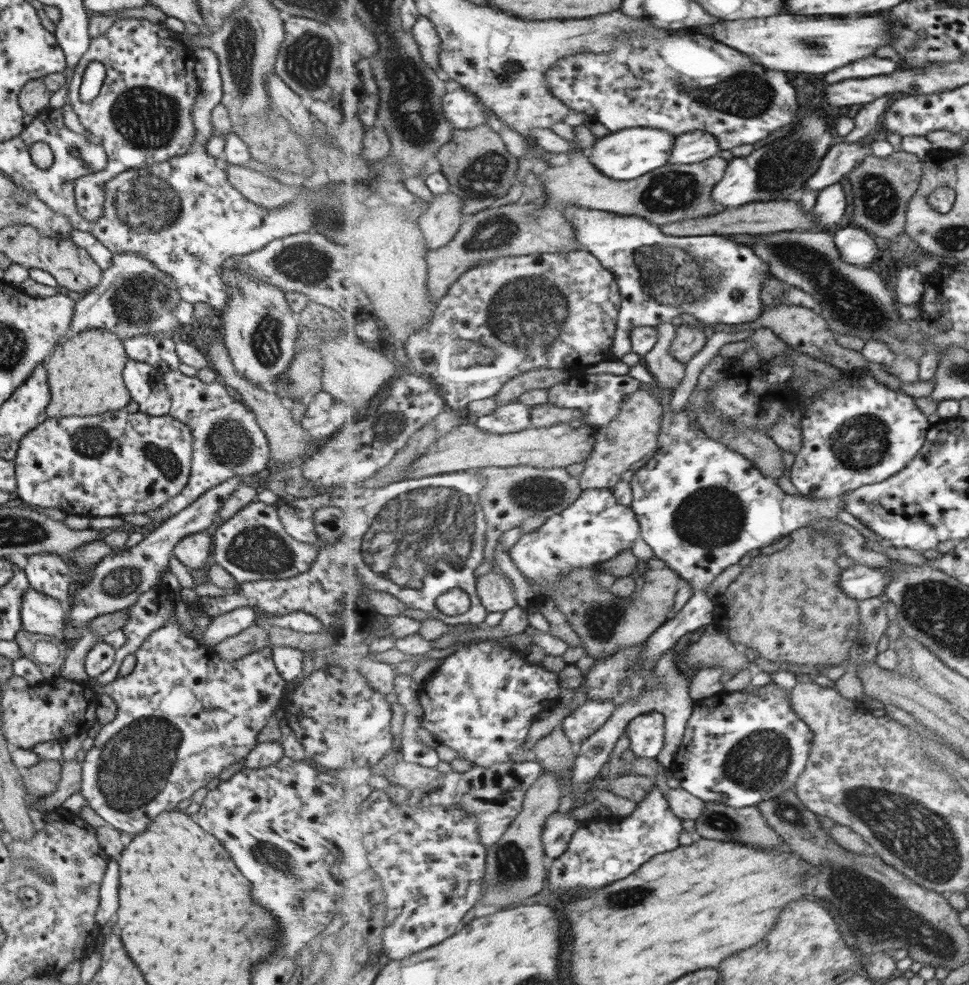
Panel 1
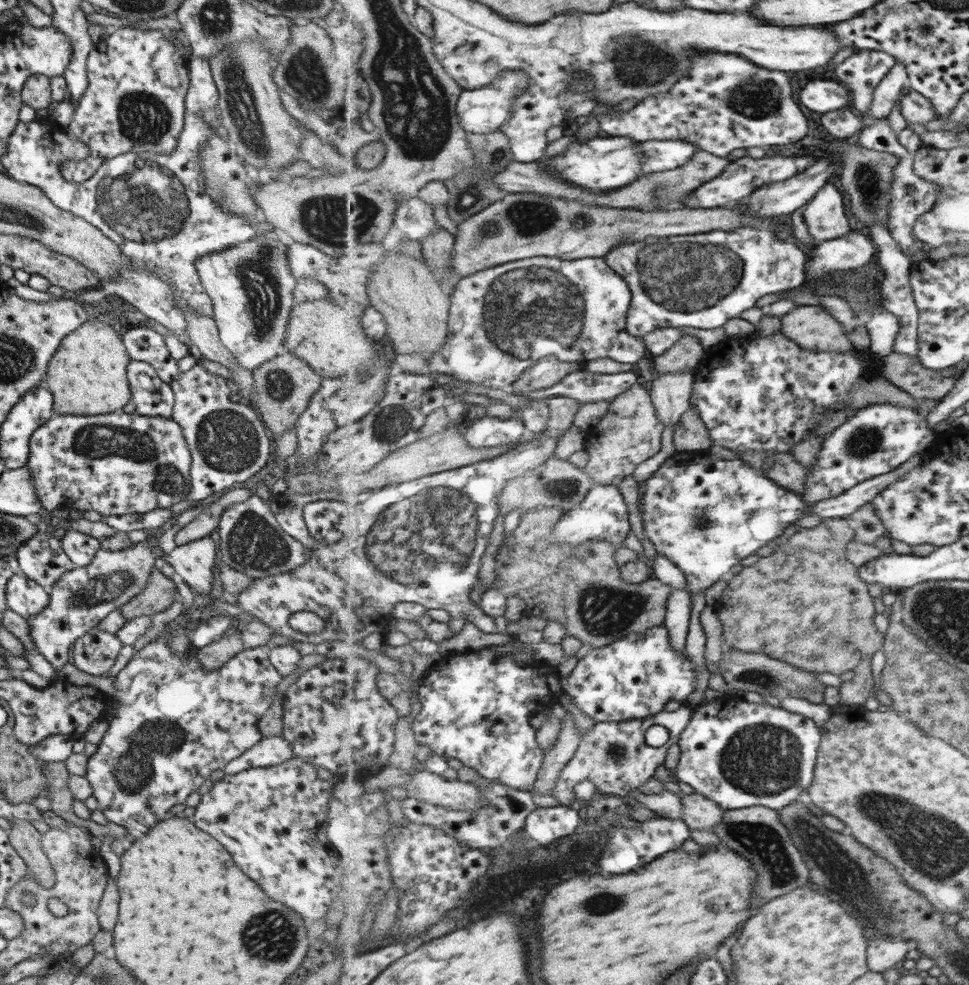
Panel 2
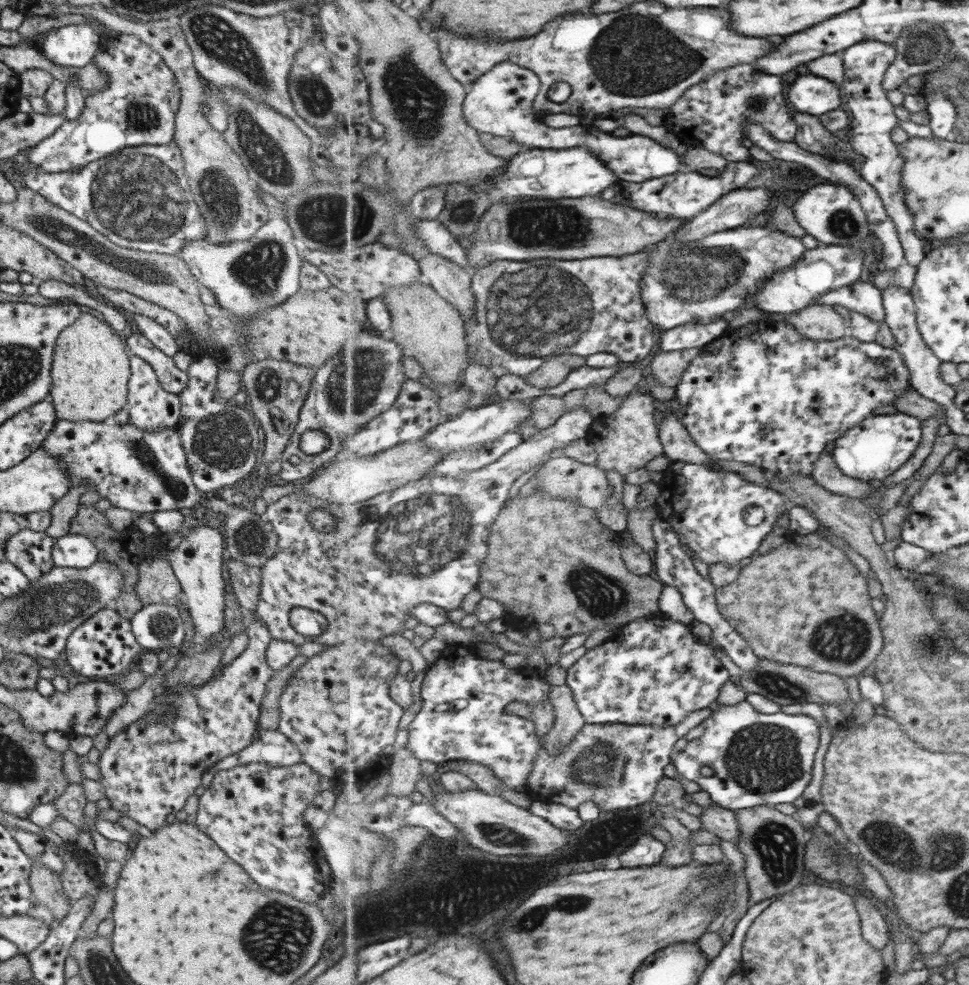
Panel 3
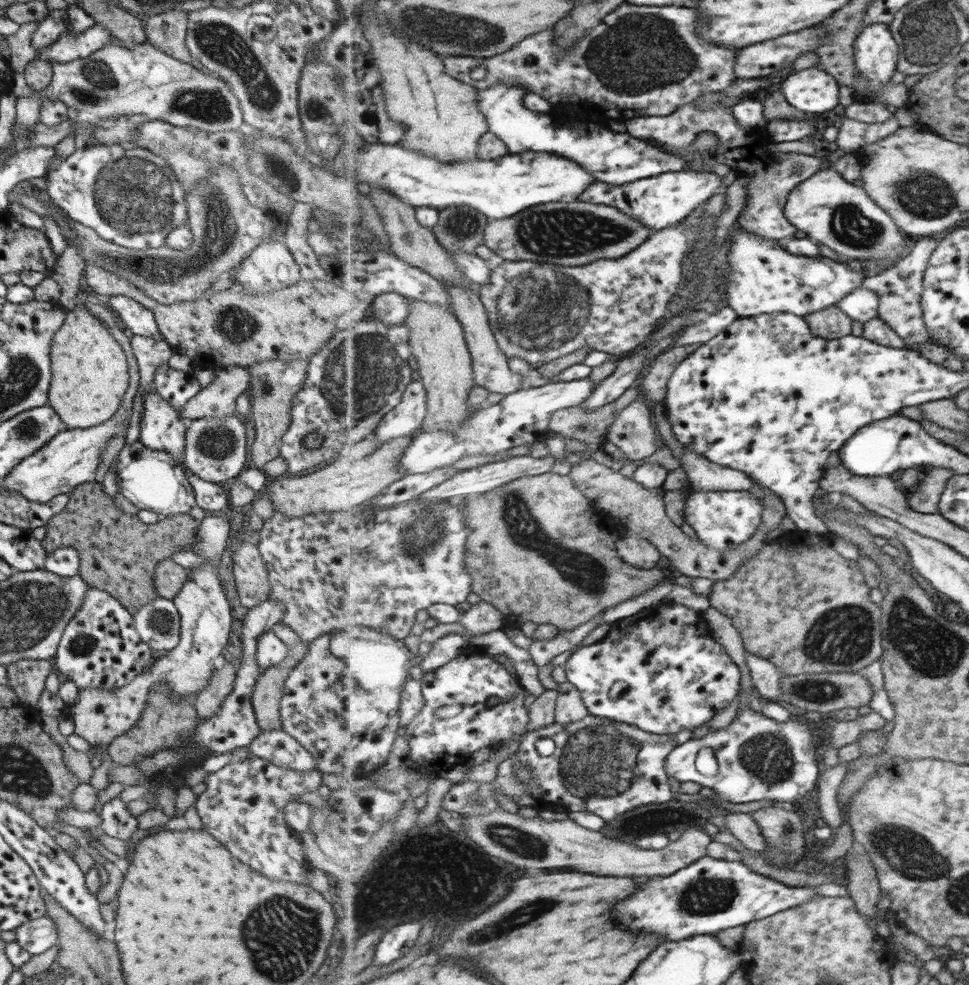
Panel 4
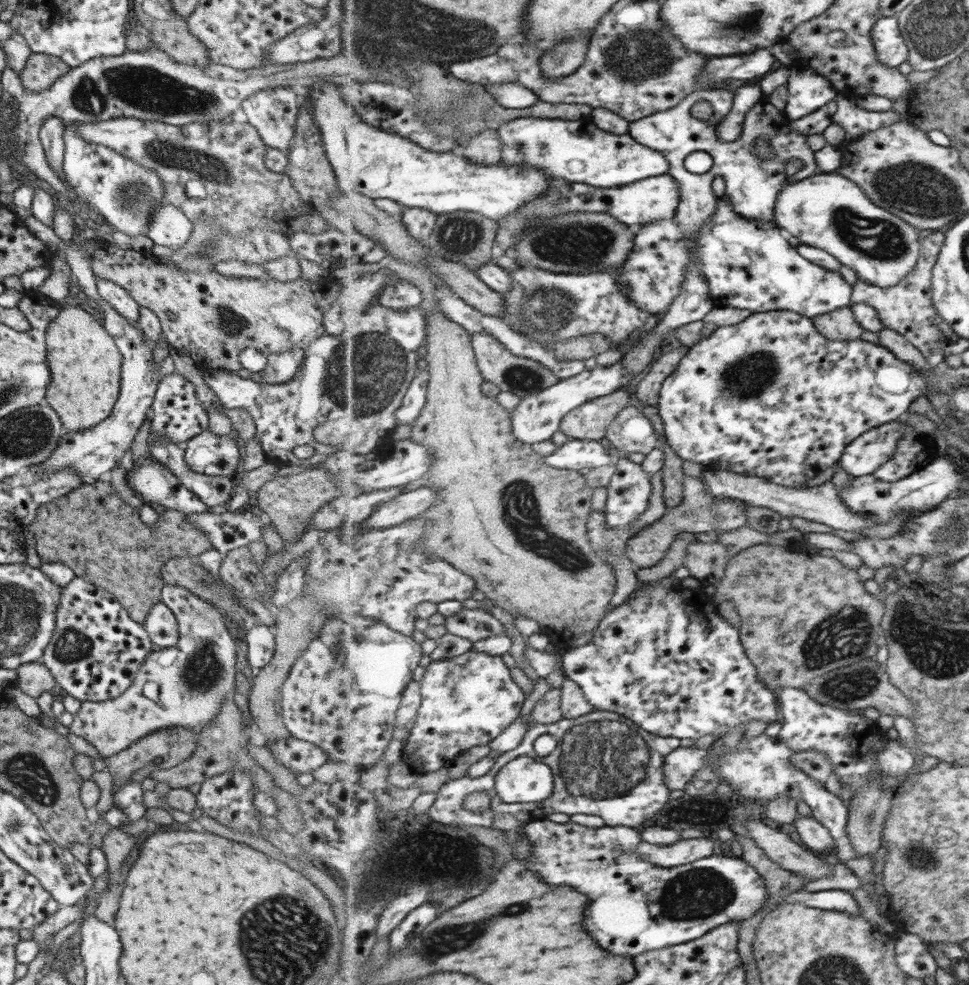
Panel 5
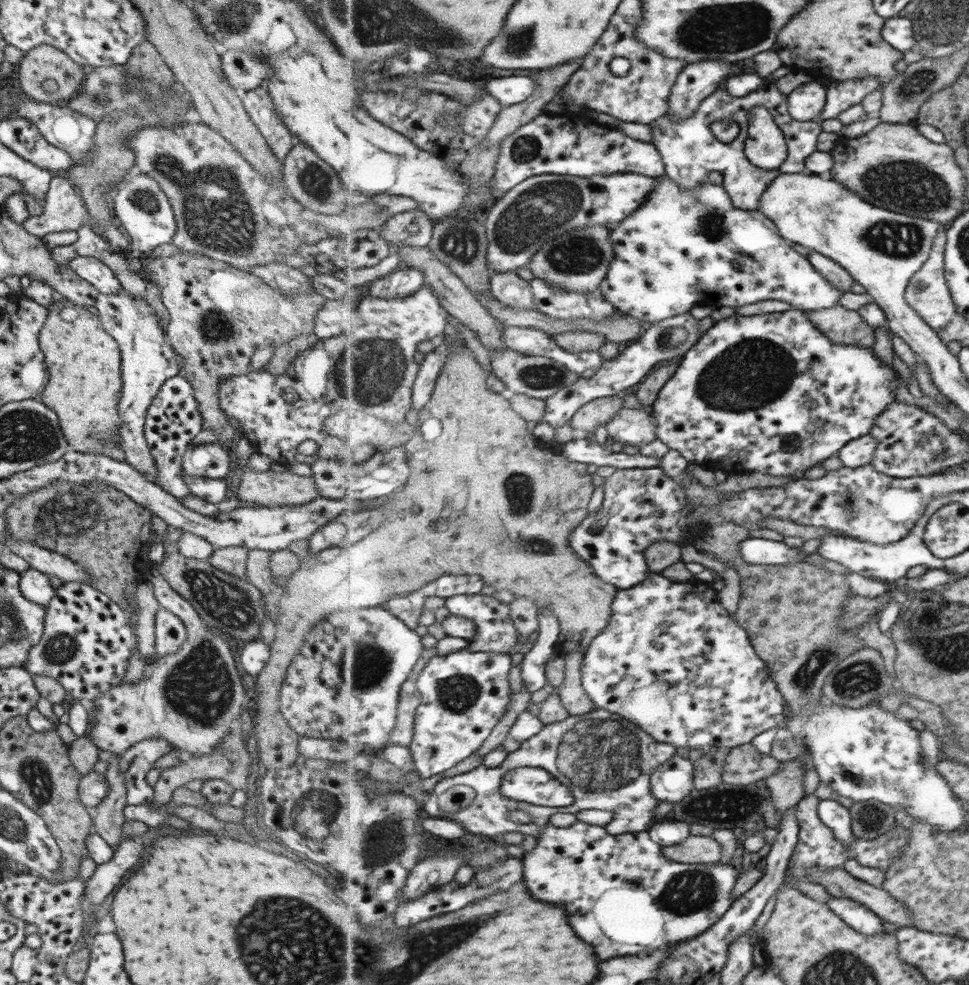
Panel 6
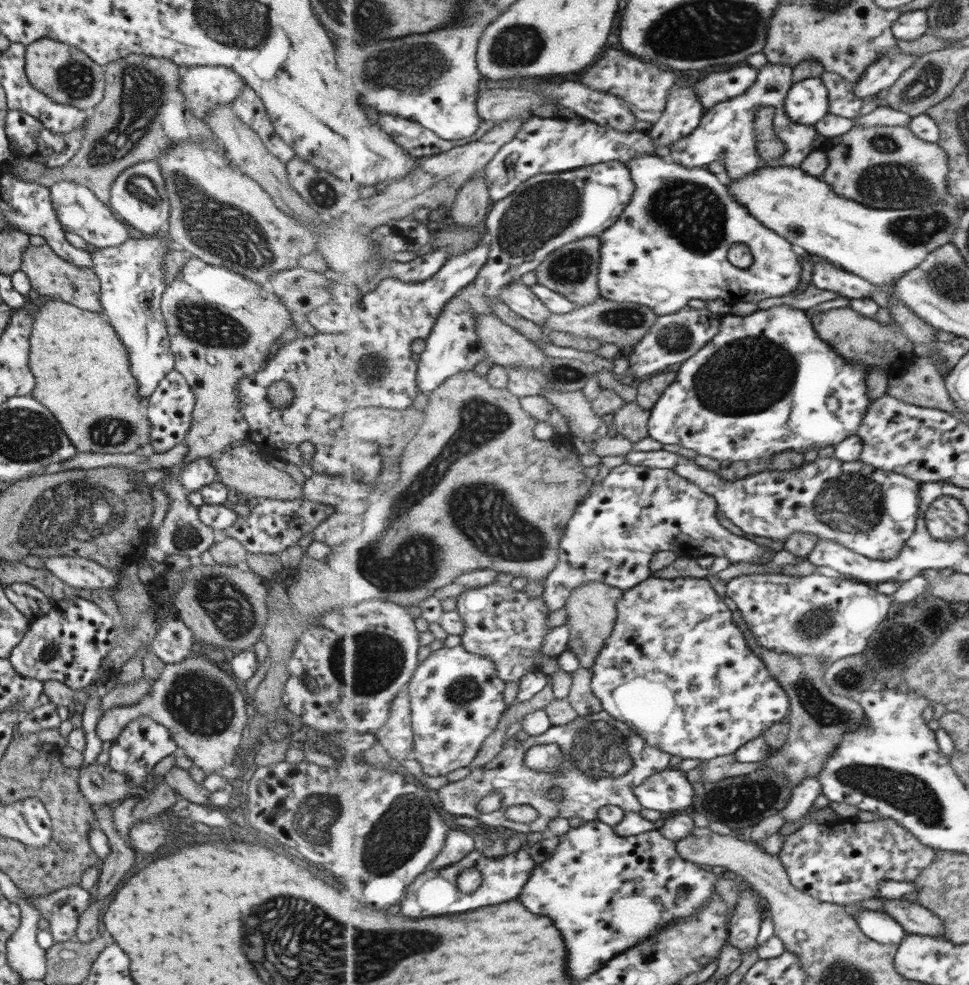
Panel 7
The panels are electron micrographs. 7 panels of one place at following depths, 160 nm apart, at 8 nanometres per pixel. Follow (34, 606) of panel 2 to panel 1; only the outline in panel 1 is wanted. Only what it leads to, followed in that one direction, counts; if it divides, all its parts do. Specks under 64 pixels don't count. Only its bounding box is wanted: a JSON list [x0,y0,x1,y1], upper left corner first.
[20,586,65,638]

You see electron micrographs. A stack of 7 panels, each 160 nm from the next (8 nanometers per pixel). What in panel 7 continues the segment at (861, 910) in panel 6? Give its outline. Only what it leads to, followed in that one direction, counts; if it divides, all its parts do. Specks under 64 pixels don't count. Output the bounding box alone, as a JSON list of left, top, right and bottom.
[856,910,908,946]

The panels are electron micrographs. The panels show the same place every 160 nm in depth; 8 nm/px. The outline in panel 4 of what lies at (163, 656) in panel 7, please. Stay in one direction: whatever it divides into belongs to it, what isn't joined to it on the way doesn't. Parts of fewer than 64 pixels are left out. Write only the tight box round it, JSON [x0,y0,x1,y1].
[132,597,180,651]

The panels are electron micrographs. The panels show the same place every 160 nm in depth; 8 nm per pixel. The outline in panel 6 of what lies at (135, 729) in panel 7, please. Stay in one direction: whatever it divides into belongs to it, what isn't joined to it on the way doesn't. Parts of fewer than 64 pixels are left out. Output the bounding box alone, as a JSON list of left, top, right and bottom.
[117,738,172,805]

